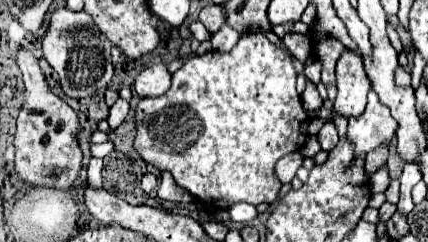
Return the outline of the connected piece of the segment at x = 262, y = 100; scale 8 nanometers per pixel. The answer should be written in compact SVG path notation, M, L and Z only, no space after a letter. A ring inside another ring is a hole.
M243 34L241 40L237 42L237 46L227 54L217 52L217 50L209 50L203 56L189 58L183 64L183 68L179 68L173 74L173 84L171 84L167 94L157 96L157 98L143 98L137 104L137 108L135 108L135 132L137 134L135 134L135 140L133 140L133 148L139 152L139 156L145 160L145 164L155 166L157 172L171 172L179 186L187 188L197 200L201 200L205 204L215 204L219 208L229 208L237 202L247 202L247 204L253 204L253 206L261 204L261 202L271 204L273 200L277 200L277 194L279 194L279 188L281 188L281 182L275 178L275 172L273 172L275 162L279 158L283 158L285 154L299 150L307 140L309 114L305 112L301 98L295 90L295 78L297 78L297 72L293 68L293 60L291 60L291 56L287 54L285 48L273 44L269 38L265 38L261 34Z

